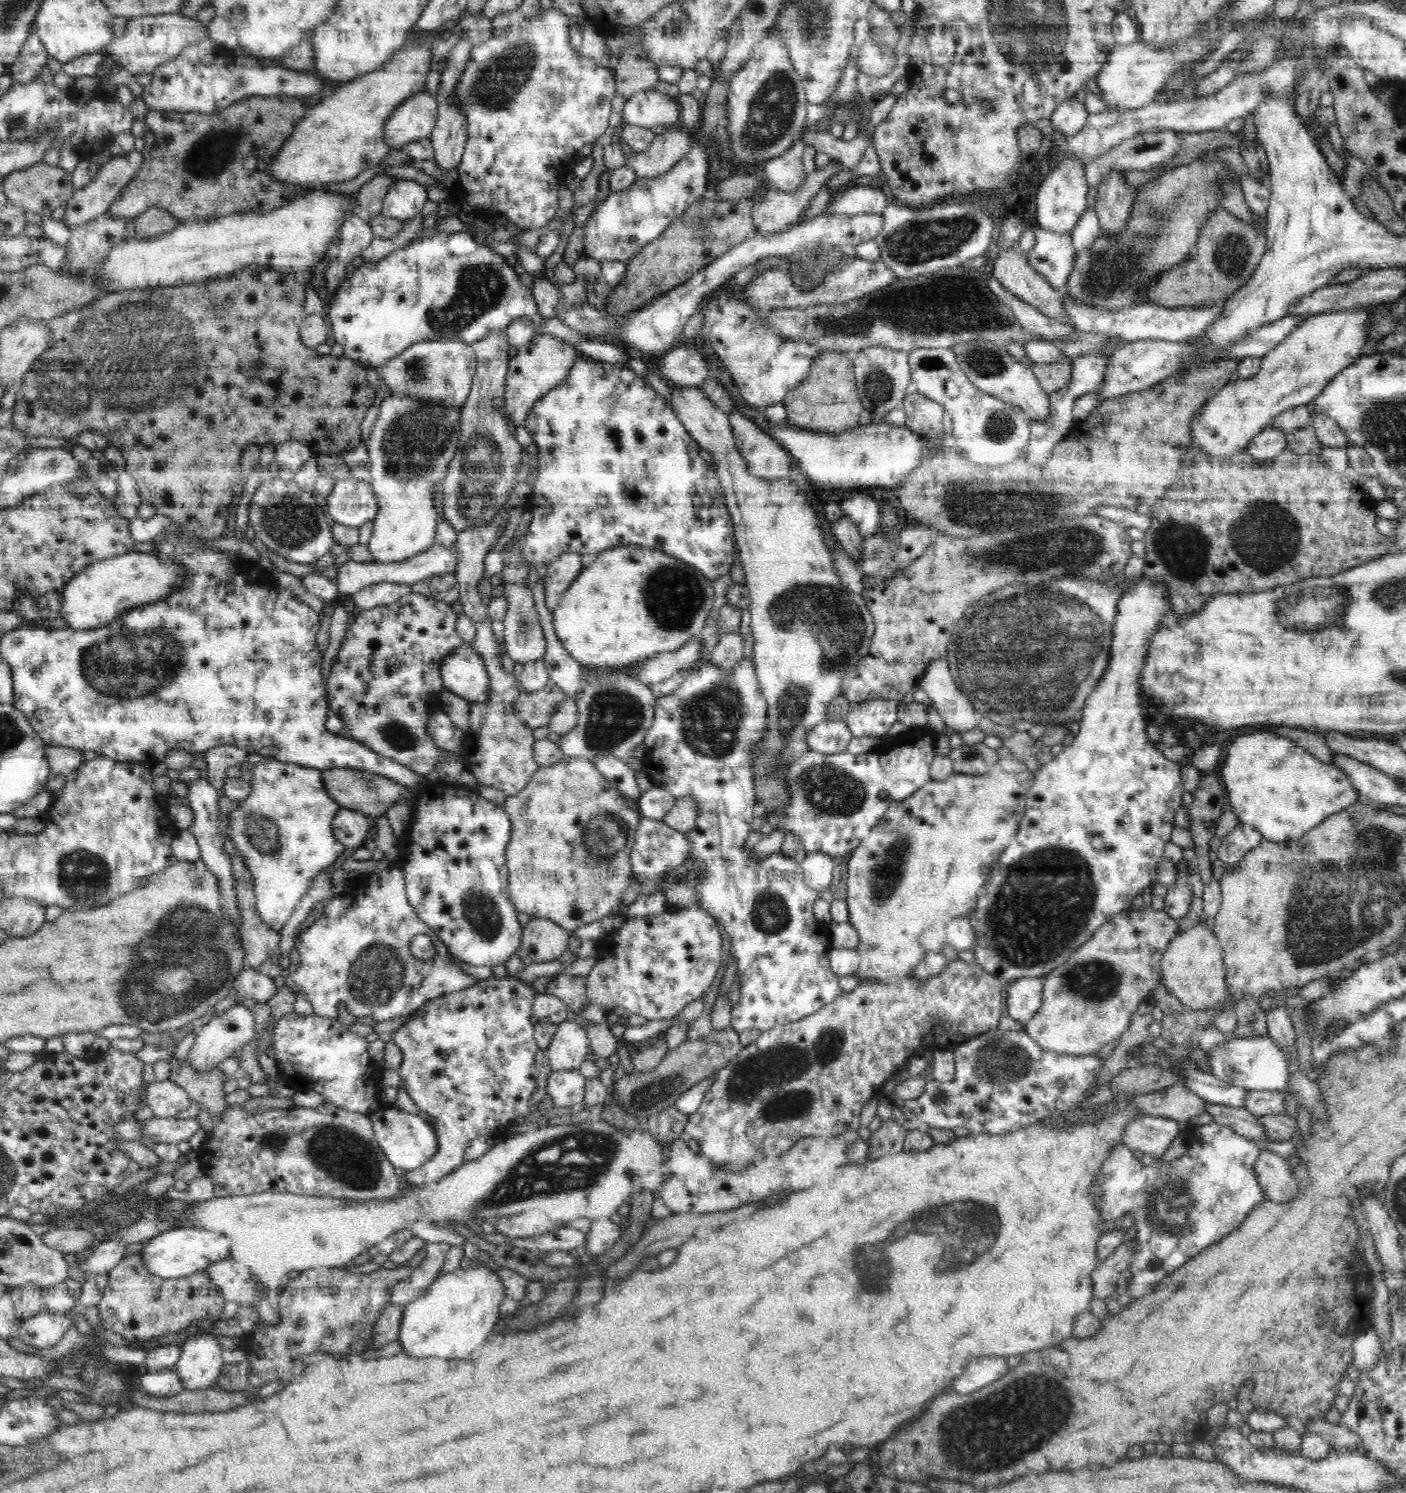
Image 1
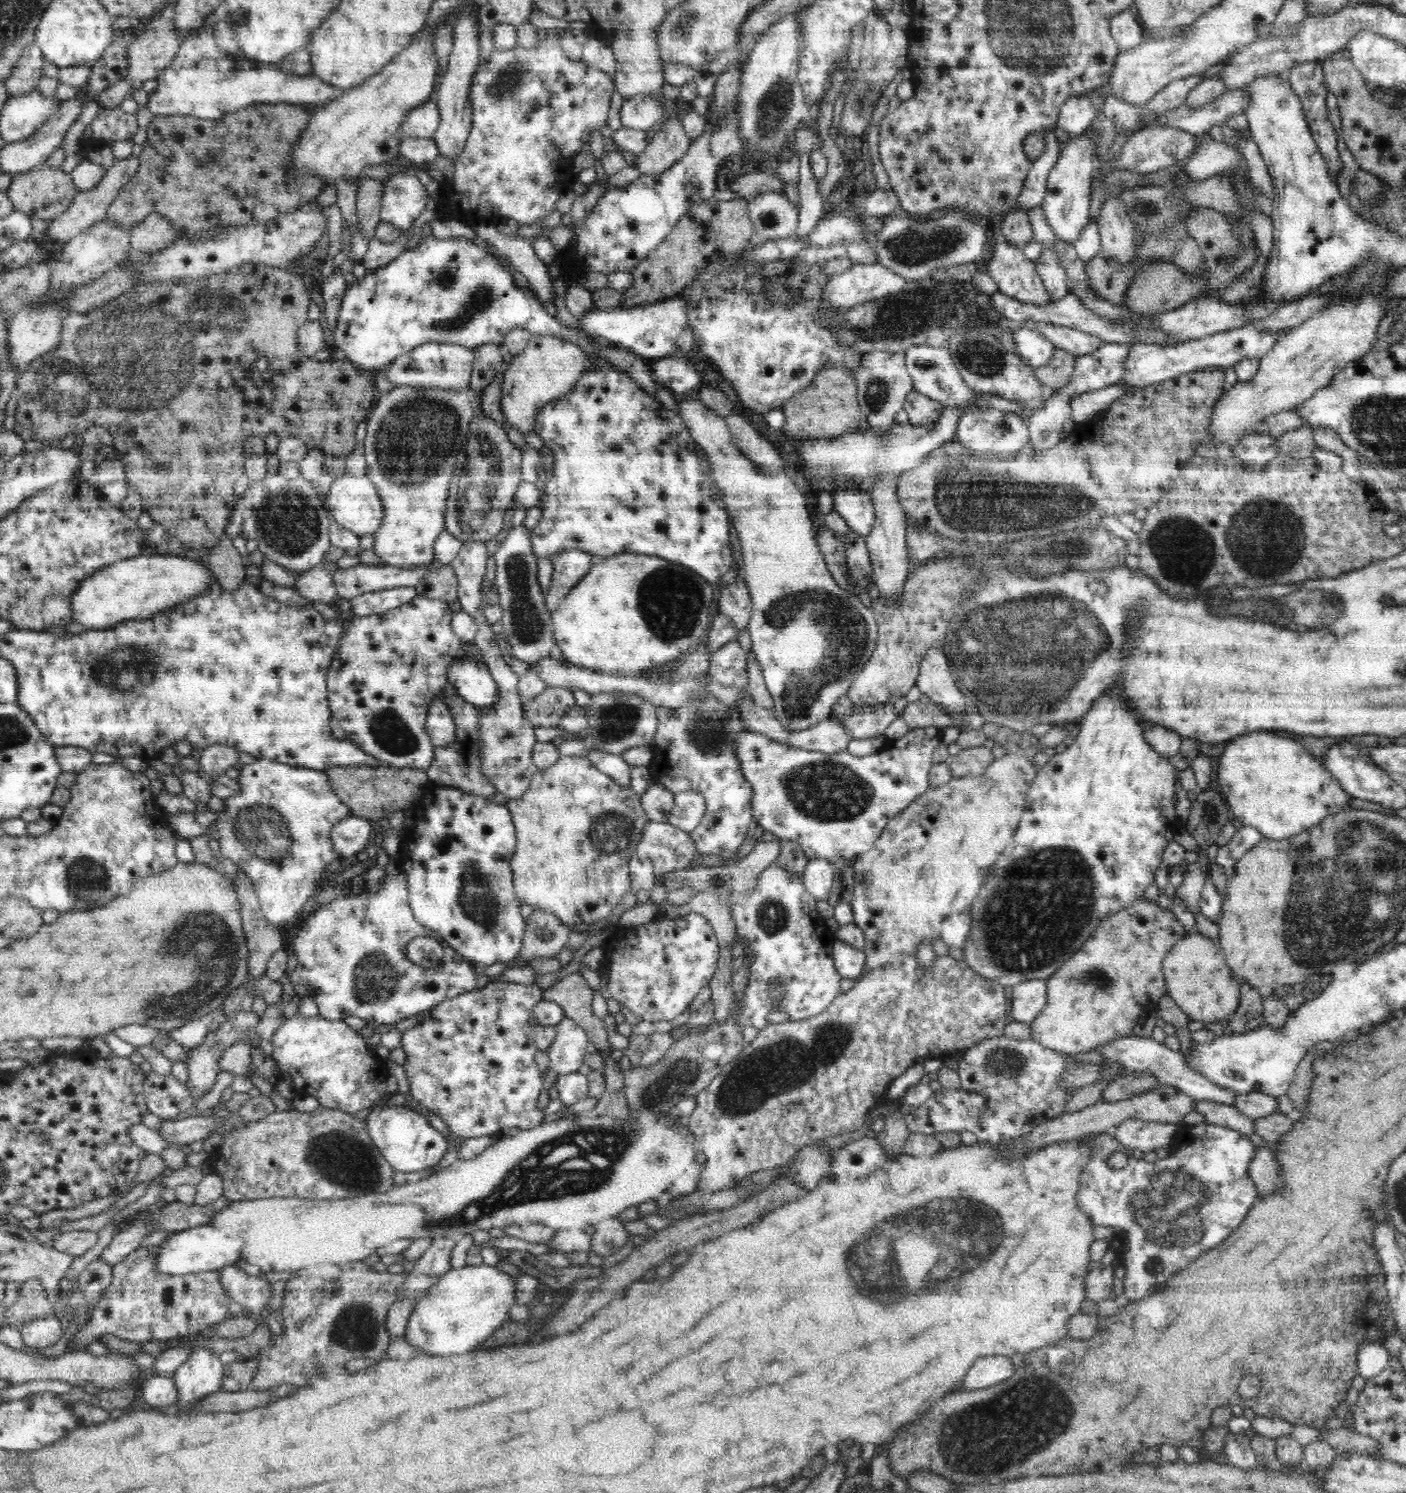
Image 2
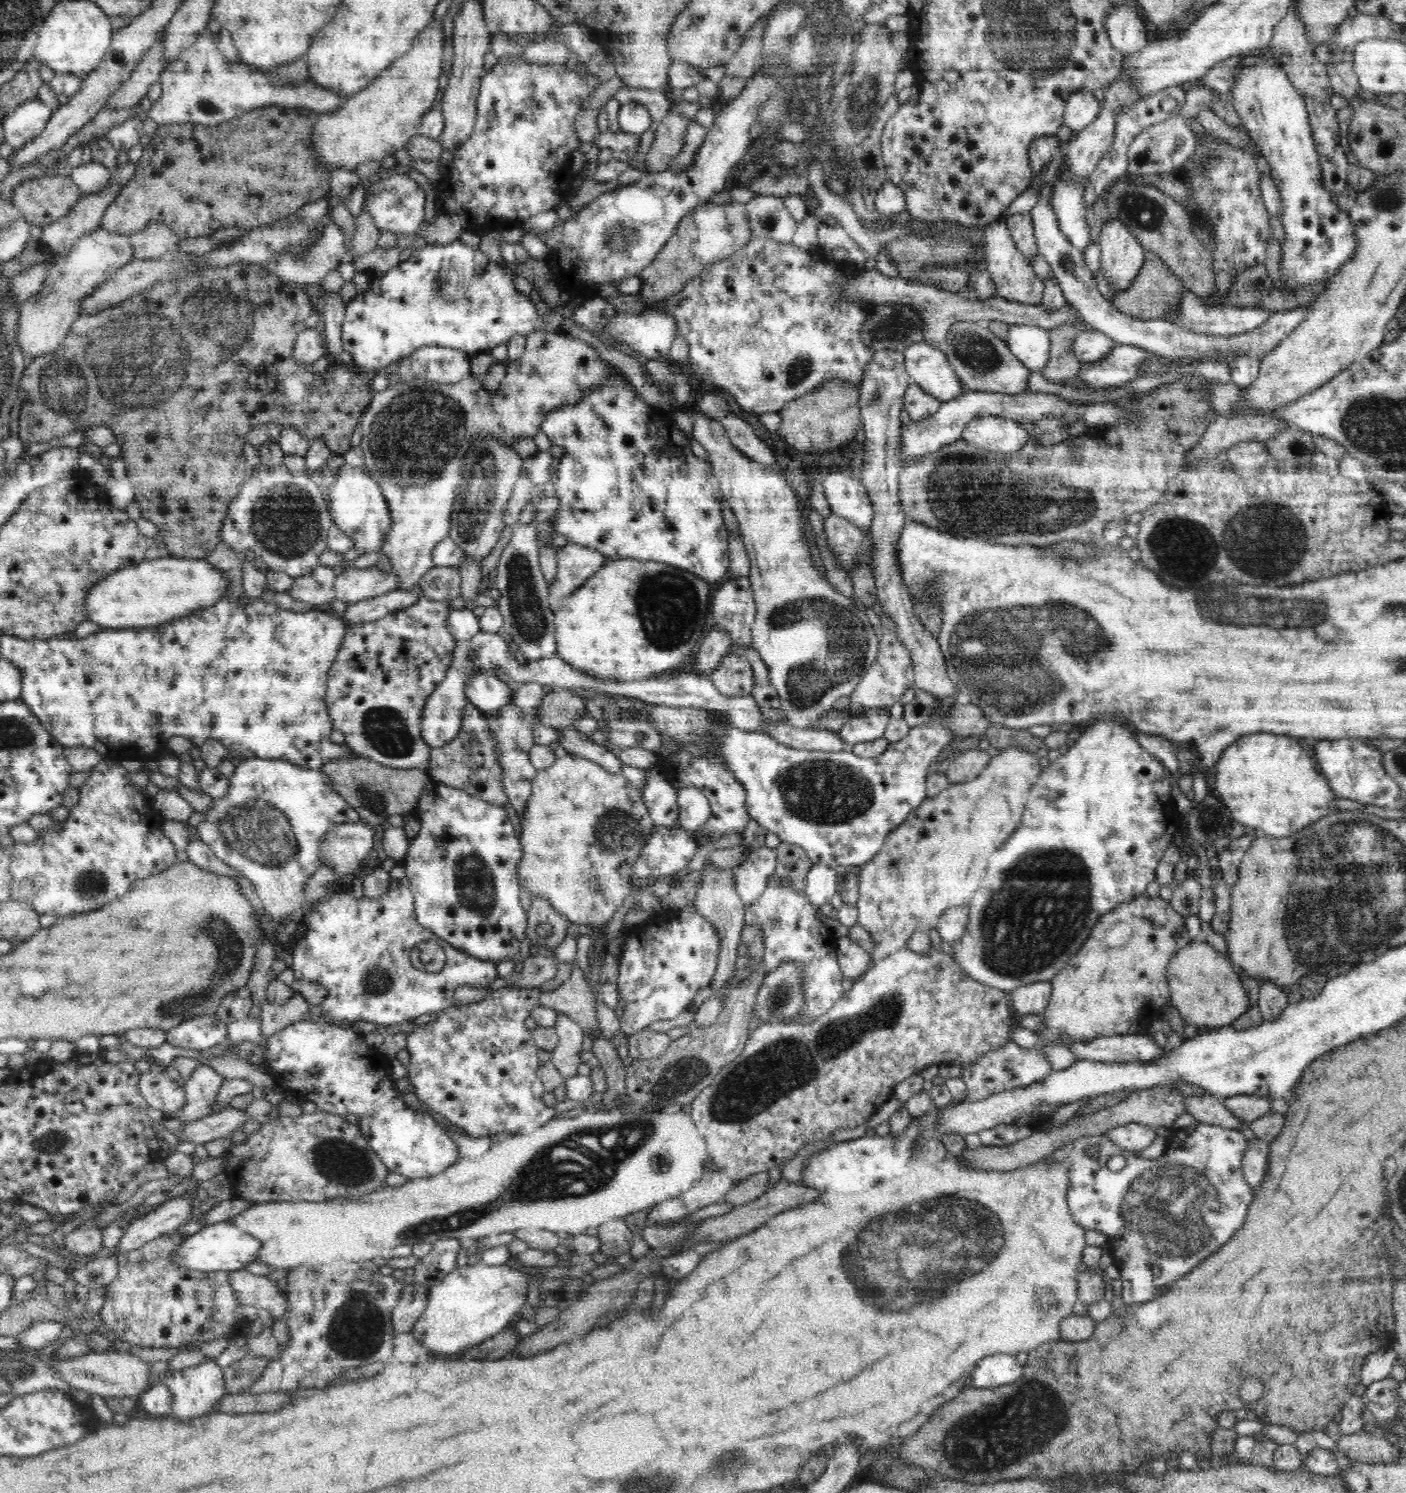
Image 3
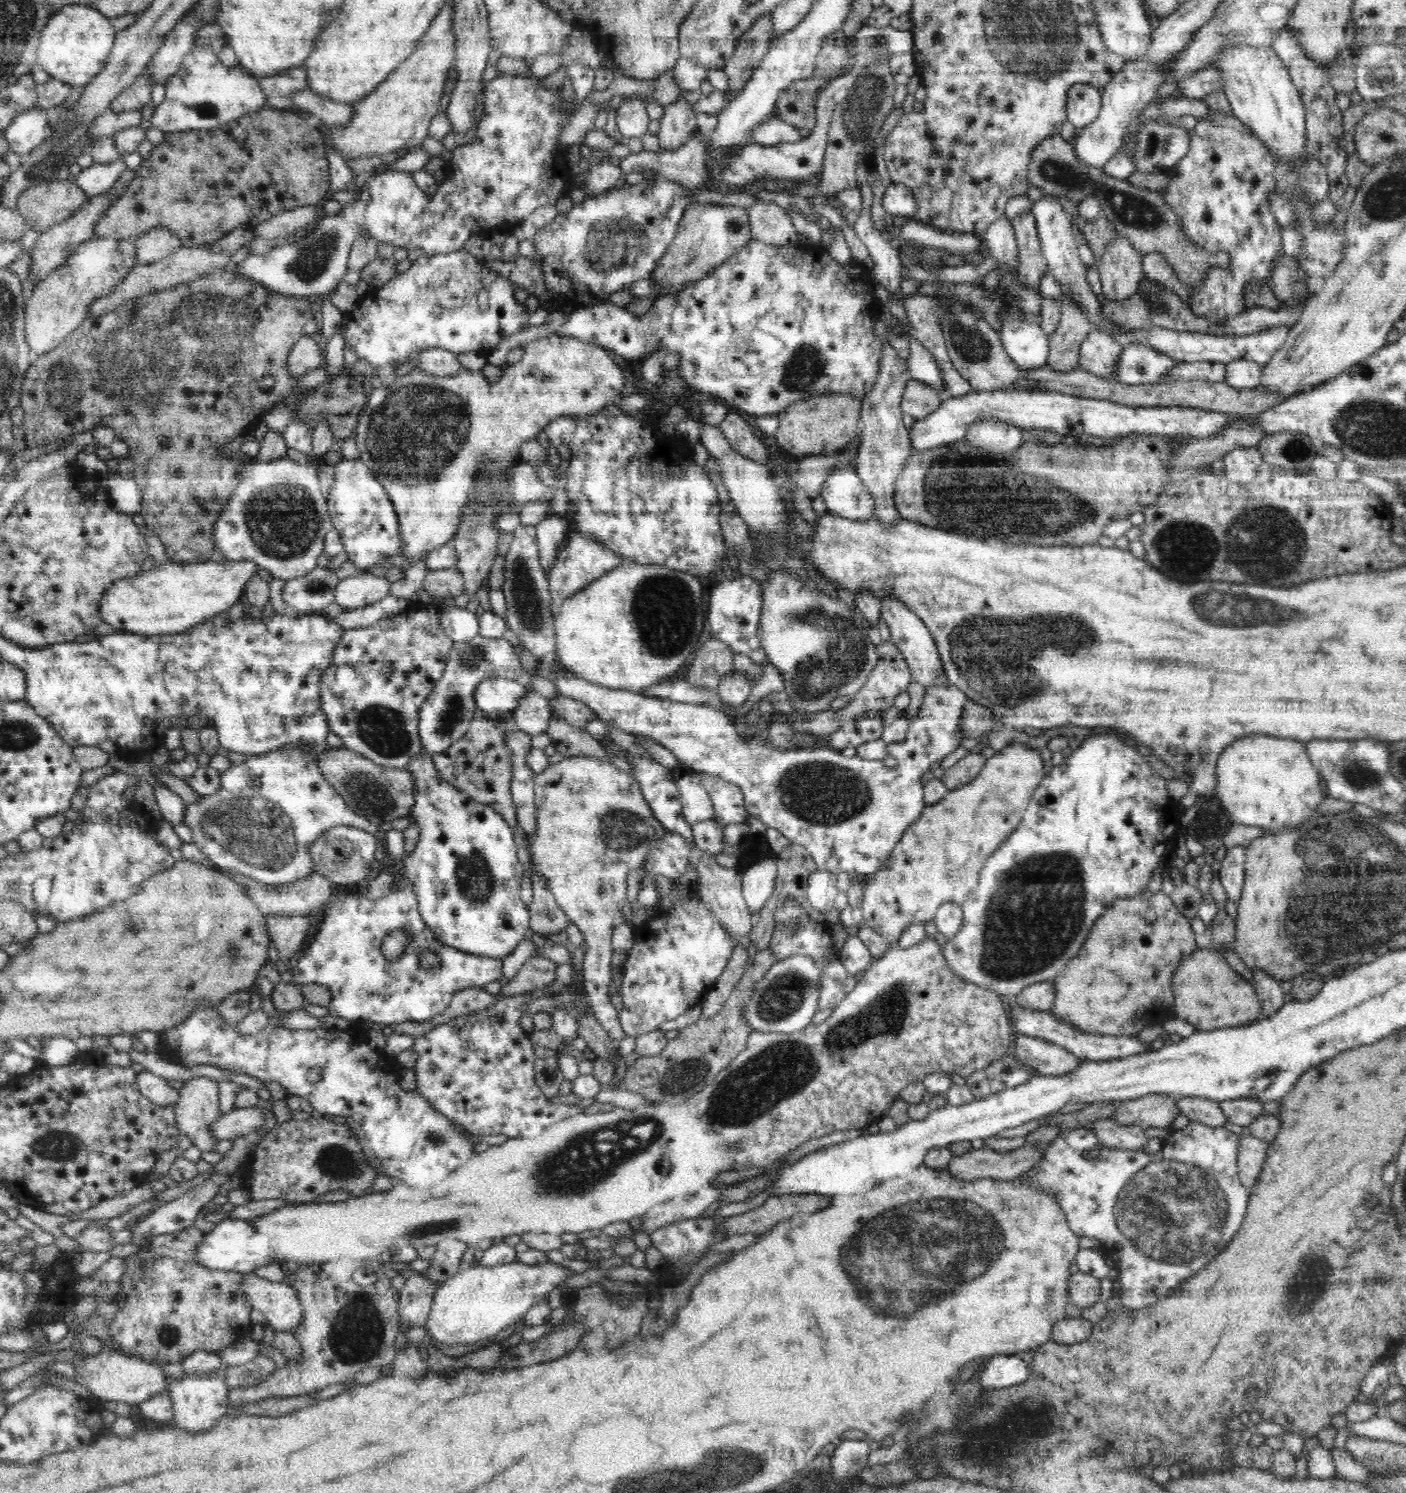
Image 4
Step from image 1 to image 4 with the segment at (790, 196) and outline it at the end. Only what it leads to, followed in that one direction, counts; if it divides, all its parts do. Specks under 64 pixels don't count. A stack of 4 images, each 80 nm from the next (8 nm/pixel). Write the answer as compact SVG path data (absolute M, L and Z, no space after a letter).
M756 199L747 208L751 239L778 246L797 241L797 230L786 209L775 202Z

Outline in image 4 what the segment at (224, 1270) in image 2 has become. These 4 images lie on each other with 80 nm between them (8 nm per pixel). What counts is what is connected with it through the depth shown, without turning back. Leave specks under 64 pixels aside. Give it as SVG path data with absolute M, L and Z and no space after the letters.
M245 1273L239 1282L245 1299L266 1316L275 1331L294 1332L303 1319L303 1310L296 1290L286 1282L272 1282L252 1273Z

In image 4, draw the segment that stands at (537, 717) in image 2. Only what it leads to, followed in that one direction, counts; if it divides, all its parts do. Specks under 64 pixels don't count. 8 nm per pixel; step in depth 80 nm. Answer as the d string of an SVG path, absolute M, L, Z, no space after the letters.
M558 694L548 701L551 715L556 715L572 727L582 729L588 721L597 719L594 710L581 700Z

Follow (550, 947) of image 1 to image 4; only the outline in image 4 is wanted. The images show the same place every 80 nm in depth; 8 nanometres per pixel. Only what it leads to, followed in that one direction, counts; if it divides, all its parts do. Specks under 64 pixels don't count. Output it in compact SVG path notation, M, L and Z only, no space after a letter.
M533 867L528 877L531 878L533 888L533 901L528 906L529 929L544 937L544 940L553 934L566 931L569 919L547 889L545 878L538 876Z

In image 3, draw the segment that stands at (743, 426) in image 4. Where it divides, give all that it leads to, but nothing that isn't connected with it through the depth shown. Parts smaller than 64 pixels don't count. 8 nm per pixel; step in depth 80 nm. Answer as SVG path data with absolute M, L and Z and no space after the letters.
M734 413L728 414L720 420L731 444L744 456L751 458L755 462L760 462L768 467L776 463L774 452L768 448L768 444L763 442L754 433L753 426Z

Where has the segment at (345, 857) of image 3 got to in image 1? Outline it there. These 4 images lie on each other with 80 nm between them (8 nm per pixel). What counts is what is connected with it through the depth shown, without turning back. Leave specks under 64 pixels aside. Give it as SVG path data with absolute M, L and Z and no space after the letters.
M340 807L332 819L333 833L347 852L364 846L370 830L369 817L348 807Z

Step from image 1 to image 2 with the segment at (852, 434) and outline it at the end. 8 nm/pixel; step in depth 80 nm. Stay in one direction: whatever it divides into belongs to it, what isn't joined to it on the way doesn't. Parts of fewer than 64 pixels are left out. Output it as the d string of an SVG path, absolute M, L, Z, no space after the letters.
M948 408L942 410L940 418L931 426L914 426L913 424L894 423L884 434L874 429L866 432L860 430L844 434L840 438L802 439L796 442L798 457L810 476L816 476L818 482L824 485L834 485L832 480L838 480L840 485L868 486L872 479L881 475L900 477L904 472L917 468L936 448L944 442L956 438L956 429L963 413L963 408Z

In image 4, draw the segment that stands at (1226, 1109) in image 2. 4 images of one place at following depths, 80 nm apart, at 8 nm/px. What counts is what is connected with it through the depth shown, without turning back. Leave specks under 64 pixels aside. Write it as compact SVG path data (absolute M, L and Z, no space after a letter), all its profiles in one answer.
M1191 1096L1177 1099L1176 1105L1180 1114L1191 1121L1210 1127L1224 1127L1227 1122L1226 1115L1220 1110L1220 1103L1215 1100Z

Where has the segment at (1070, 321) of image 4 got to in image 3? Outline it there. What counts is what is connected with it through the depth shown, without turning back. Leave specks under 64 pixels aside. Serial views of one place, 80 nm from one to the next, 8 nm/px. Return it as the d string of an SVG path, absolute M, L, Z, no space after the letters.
M1072 322L1064 326L1056 326L1049 330L1050 356L1044 368L1041 368L1042 376L1053 383L1060 383L1070 376L1075 376L1081 369L1081 362L1071 350L1073 338L1085 328L1084 322Z

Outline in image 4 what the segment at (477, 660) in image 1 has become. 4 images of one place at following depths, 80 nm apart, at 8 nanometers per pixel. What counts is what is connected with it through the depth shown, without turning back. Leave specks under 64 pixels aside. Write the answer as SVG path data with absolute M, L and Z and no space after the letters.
M506 678L484 679L473 692L477 707L492 720L509 719L518 701L526 694L528 684Z

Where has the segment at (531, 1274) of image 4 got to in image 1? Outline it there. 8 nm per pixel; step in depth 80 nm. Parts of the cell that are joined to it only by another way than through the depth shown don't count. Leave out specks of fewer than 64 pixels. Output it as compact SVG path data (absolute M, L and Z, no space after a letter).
M462 1267L445 1275L436 1277L426 1288L422 1296L415 1298L403 1308L403 1318L400 1323L399 1337L401 1352L416 1356L416 1358L466 1358L466 1354L474 1352L482 1346L494 1323L500 1318L499 1306L505 1298L504 1285L496 1272L487 1267Z

